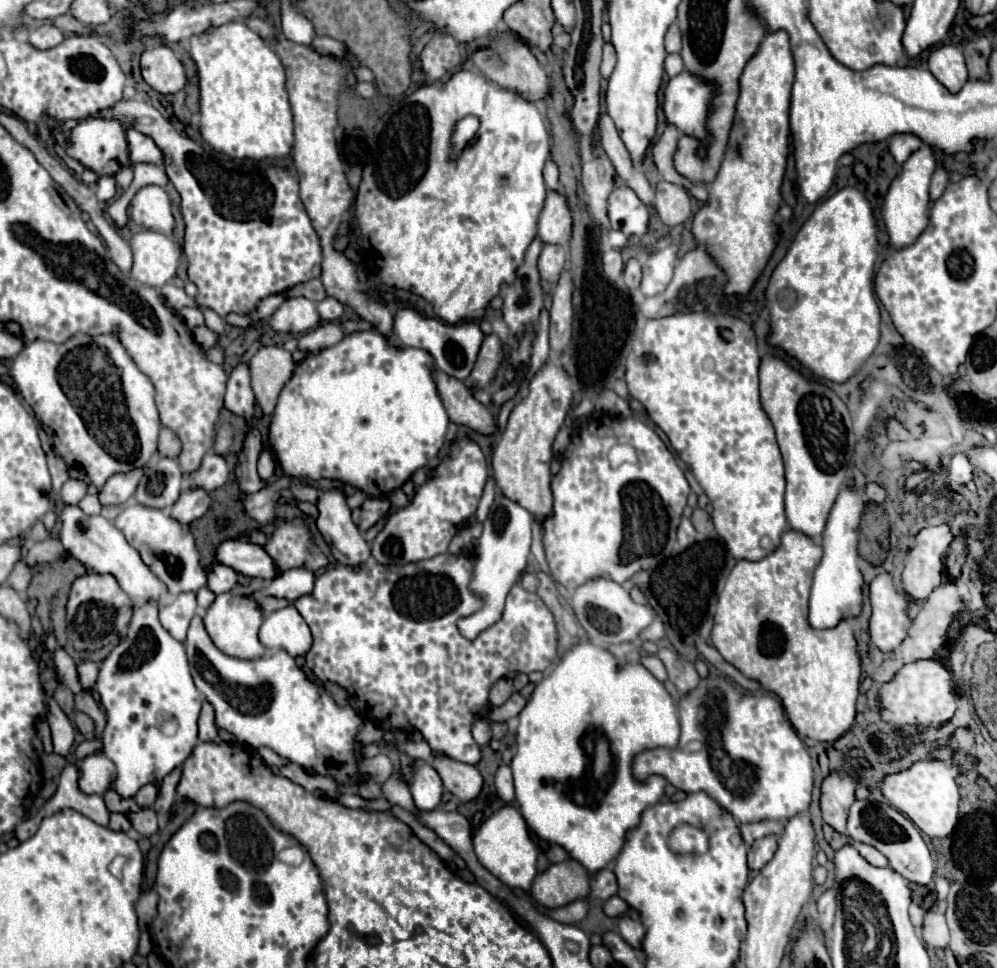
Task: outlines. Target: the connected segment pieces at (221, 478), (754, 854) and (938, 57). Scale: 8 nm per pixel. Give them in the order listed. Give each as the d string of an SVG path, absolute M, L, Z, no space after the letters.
M208 452L202 460L202 466L194 474L190 474L190 480L192 480L192 486L200 486L208 492L224 486L228 480L226 460L216 452Z
M774 834L756 840L752 844L752 848L748 850L748 866L752 870L760 870L774 856L776 846L778 846L778 836L774 836Z
M942 46L936 48L928 58L928 70L950 90L960 92L960 88L968 80L966 60L958 46Z

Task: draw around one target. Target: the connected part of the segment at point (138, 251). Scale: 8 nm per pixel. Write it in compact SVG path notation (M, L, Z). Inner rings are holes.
M142 230L132 236L130 246L134 252L134 266L130 274L134 280L160 288L176 276L180 264L180 246L172 236Z

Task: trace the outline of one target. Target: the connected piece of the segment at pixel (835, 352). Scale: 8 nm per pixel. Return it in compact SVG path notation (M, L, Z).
M846 186L842 190L838 190L834 196L826 198L822 204L816 206L816 210L812 212L812 216L804 222L804 226L798 230L798 238L794 236L784 260L776 266L774 270L774 284L772 284L772 278L770 278L770 286L766 290L766 308L770 312L770 326L772 326L772 334L770 334L770 344L774 346L780 346L782 350L786 350L790 356L798 358L806 368L810 368L816 376L822 376L822 378L828 378L832 382L846 382L858 368L860 364L874 352L878 340L880 340L880 310L878 310L878 304L876 304L876 298L874 298L874 262L876 262L876 248L878 248L878 240L876 240L876 232L878 232L878 226L876 226L876 220L874 220L874 212L872 212L872 206L868 202L868 198L856 190L854 186Z

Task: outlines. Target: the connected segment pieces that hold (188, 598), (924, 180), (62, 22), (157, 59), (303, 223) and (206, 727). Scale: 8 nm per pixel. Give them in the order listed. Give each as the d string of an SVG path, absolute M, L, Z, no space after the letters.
M182 592L174 602L160 606L160 624L180 642L186 642L186 632L196 614L196 594Z
M922 144L922 148L918 152L914 152L910 156L910 160L906 160L906 164L902 164L902 172L892 180L888 194L884 196L884 224L890 236L890 244L896 250L902 250L910 244L914 244L914 240L922 234L922 230L928 224L928 208L930 208L930 178L932 172L936 168L936 158L934 158L934 150L928 144Z
M70 14L54 18L54 26L58 26L64 32L74 32L74 34L94 34L92 26L84 26L80 20L74 20L74 16Z
M164 44L142 54L142 78L160 94L176 94L186 84L182 62Z
M118 102L110 110L102 110L94 116L104 118L120 118L124 126L134 126L138 132L150 136L156 146L164 154L164 168L168 180L174 184L182 198L182 216L186 222L186 236L184 236L184 254L188 258L188 278L198 286L196 302L202 306L212 308L222 318L230 312L234 314L250 314L256 310L258 302L272 296L282 294L288 288L308 282L312 278L320 276L320 242L318 234L314 232L310 218L304 210L304 204L300 200L300 188L298 178L292 176L286 168L278 164L270 166L252 166L258 170L248 170L250 160L234 160L220 152L208 152L198 142L190 140L188 136L182 136L176 132L176 128L150 104L146 102Z
M208 702L202 704L202 712L200 712L200 720L198 720L198 740L224 744L224 740L218 734L218 728L214 724L214 710Z

